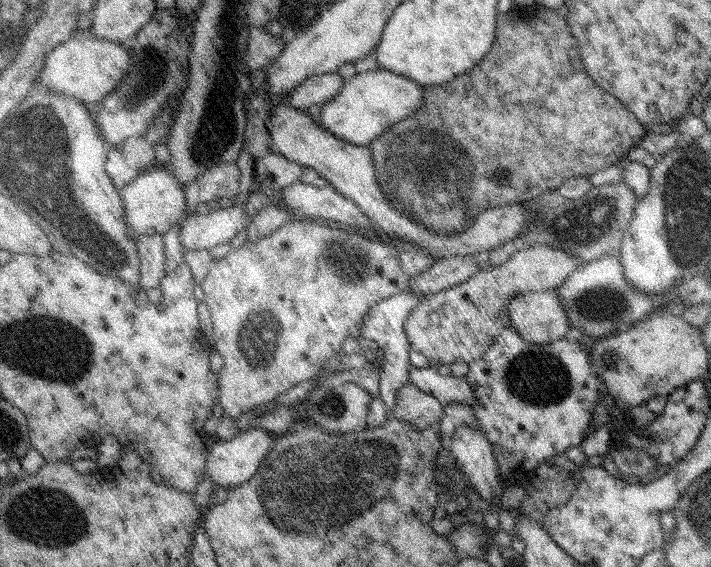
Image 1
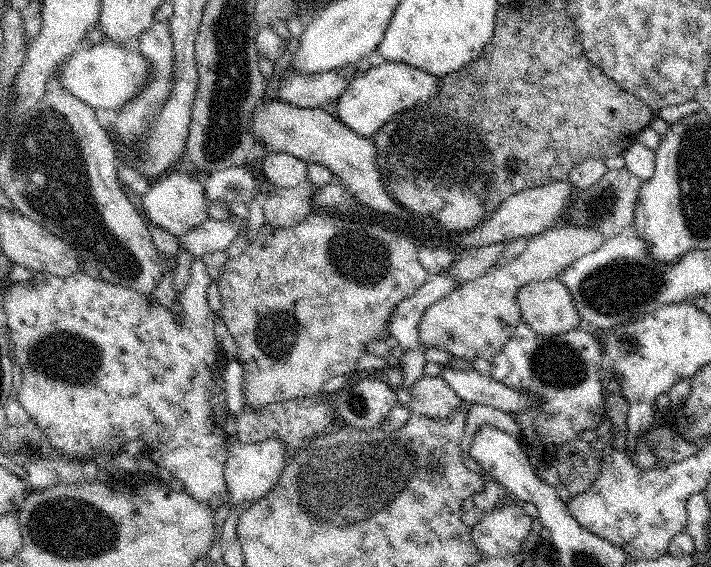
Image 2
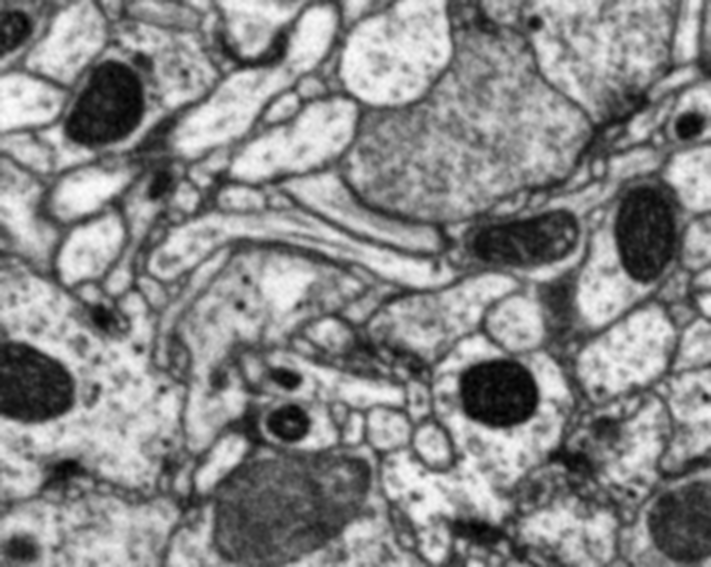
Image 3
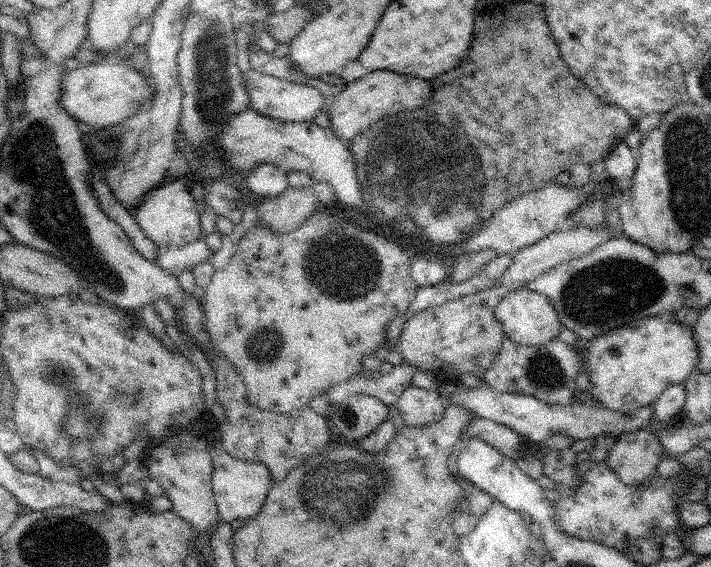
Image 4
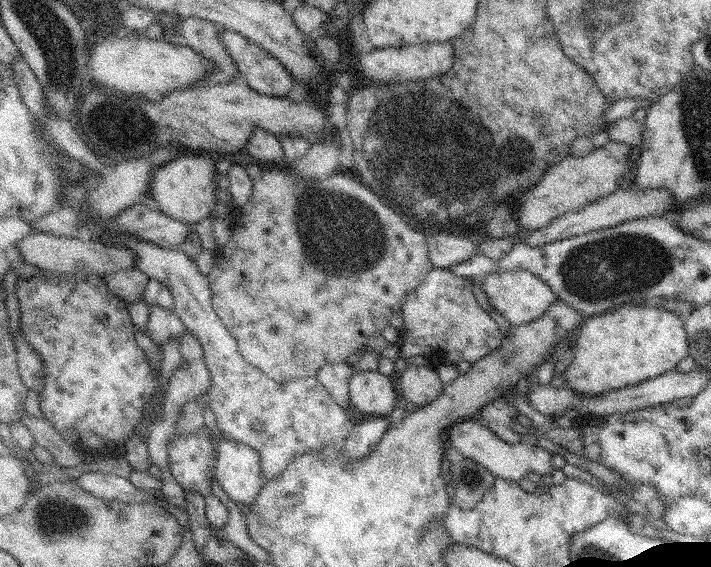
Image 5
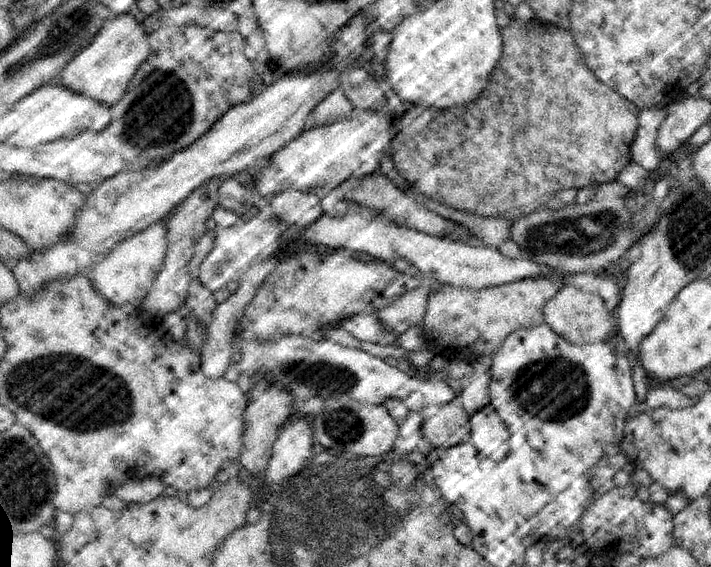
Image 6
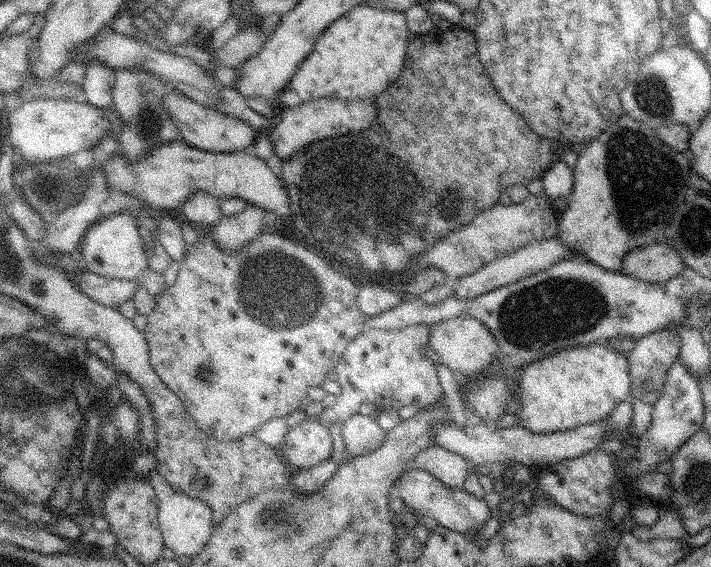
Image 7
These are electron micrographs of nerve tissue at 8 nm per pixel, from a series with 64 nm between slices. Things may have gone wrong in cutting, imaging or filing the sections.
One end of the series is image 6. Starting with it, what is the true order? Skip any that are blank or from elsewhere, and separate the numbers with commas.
6, 3, 1, 2, 4, 7, 5

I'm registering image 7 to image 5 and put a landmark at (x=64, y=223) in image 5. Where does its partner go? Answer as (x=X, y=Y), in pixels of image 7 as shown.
(x=0, y=286)

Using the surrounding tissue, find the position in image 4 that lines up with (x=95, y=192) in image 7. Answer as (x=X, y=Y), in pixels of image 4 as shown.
(x=158, y=158)

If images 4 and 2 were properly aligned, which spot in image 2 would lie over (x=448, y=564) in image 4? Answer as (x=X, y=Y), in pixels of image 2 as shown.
(x=456, y=555)

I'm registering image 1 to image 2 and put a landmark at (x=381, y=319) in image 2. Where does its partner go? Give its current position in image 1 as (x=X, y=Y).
(x=365, y=323)

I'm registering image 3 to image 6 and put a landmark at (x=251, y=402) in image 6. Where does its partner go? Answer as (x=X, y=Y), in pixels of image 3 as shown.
(x=194, y=397)

